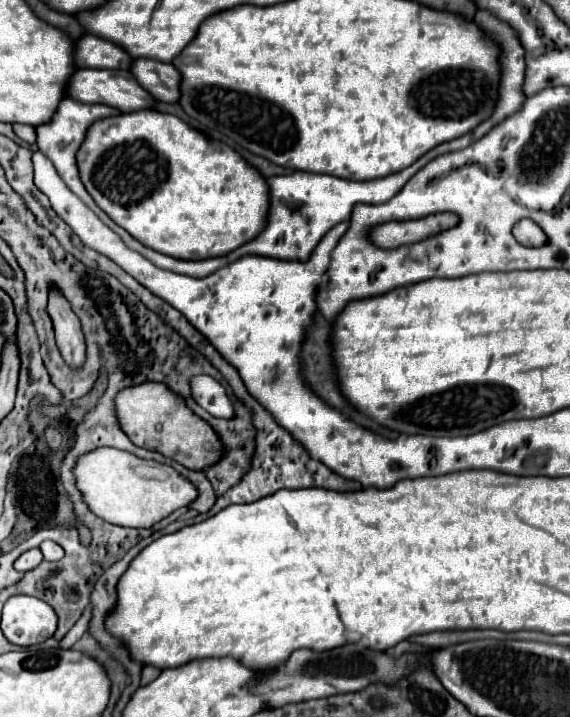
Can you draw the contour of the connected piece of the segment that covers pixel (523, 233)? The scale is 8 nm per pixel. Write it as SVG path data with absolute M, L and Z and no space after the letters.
M522 219L516 223L514 227L514 237L526 245L526 247L540 247L546 243L546 235L542 233L542 229L538 225L534 225L534 221L530 219Z

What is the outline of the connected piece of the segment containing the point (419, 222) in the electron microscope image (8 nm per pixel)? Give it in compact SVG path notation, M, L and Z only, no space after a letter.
M438 213L438 215L412 219L412 221L390 221L390 223L378 225L372 231L372 241L382 249L396 249L400 245L416 243L416 241L422 241L424 237L450 229L456 223L458 223L458 217L452 213Z

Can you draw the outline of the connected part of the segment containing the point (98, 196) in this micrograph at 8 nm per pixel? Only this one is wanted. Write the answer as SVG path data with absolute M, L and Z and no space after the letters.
M142 109L96 121L78 151L82 183L112 221L146 247L178 259L208 259L252 241L266 225L270 189L266 179L226 143L214 143L176 115Z

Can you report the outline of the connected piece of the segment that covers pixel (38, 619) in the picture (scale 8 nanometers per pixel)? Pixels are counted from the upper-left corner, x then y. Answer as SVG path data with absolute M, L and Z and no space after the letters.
M30 595L10 597L2 613L2 633L14 645L30 647L44 643L56 631L58 617L50 605Z

